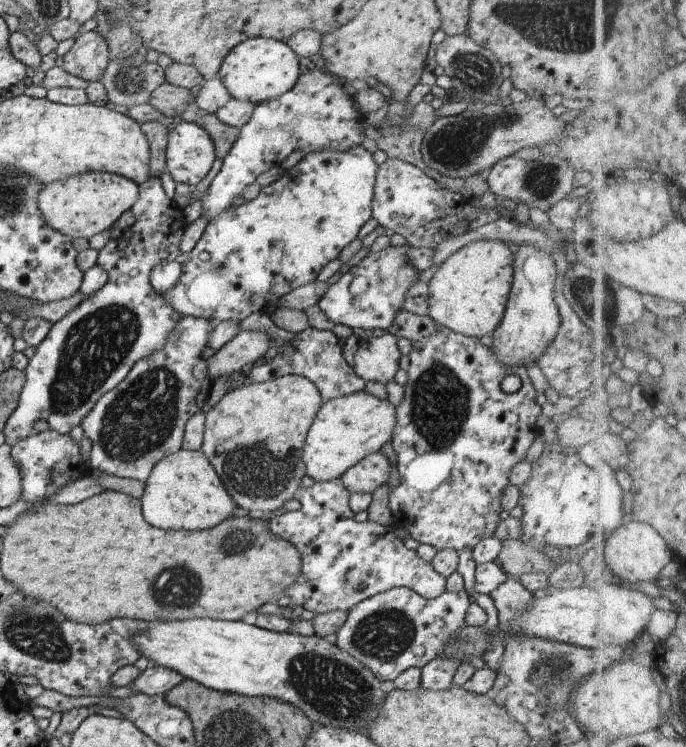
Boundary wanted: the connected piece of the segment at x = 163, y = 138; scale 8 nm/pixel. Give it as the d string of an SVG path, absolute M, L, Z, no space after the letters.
M157 121L140 124L150 150L149 176L158 177L167 172L166 148L169 128Z

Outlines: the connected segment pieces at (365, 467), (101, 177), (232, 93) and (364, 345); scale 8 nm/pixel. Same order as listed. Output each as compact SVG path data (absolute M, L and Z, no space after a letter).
M380 452L370 454L353 465L341 478L348 493L372 495L390 476L390 462Z
M88 172L44 185L37 199L43 220L70 239L88 239L109 230L136 203L139 185L115 173Z
M257 37L238 44L224 58L218 77L231 98L258 105L289 92L296 85L299 71L298 56L286 42L269 37Z
M389 332L380 338L372 336L361 342L355 354L353 372L366 382L380 382L386 385L392 381L400 369L398 341Z

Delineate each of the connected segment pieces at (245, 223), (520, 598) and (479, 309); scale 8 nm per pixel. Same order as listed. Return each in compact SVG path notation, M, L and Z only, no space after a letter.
M361 145L340 151L319 149L304 156L290 172L262 188L254 200L233 206L210 221L202 238L181 264L176 285L163 293L163 300L181 316L242 322L254 313L271 315L270 310L280 298L300 286L317 280L320 271L357 237L371 219L371 203L377 178L378 164L373 154Z
M508 576L507 580L489 595L499 613L499 622L506 628L514 619L521 616L526 605L534 596L524 587L518 577Z
M479 241L452 254L428 282L428 317L438 328L482 338L492 335L503 320L513 282L513 254L502 241Z

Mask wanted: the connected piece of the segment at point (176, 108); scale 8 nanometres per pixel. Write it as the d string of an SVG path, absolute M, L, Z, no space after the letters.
M167 82L158 86L152 92L148 103L156 108L162 117L182 118L188 104L194 102L190 91L187 89L169 84Z

